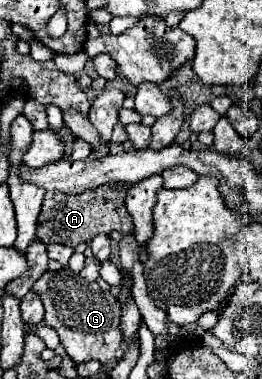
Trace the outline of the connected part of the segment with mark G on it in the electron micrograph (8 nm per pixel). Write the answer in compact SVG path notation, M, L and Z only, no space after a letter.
M68 267L60 271L48 271L36 281L32 291L42 299L46 317L44 323L50 325L64 345L70 359L78 363L86 361L114 361L116 349L122 341L120 329L120 303L110 291L102 291L96 281L86 281Z

